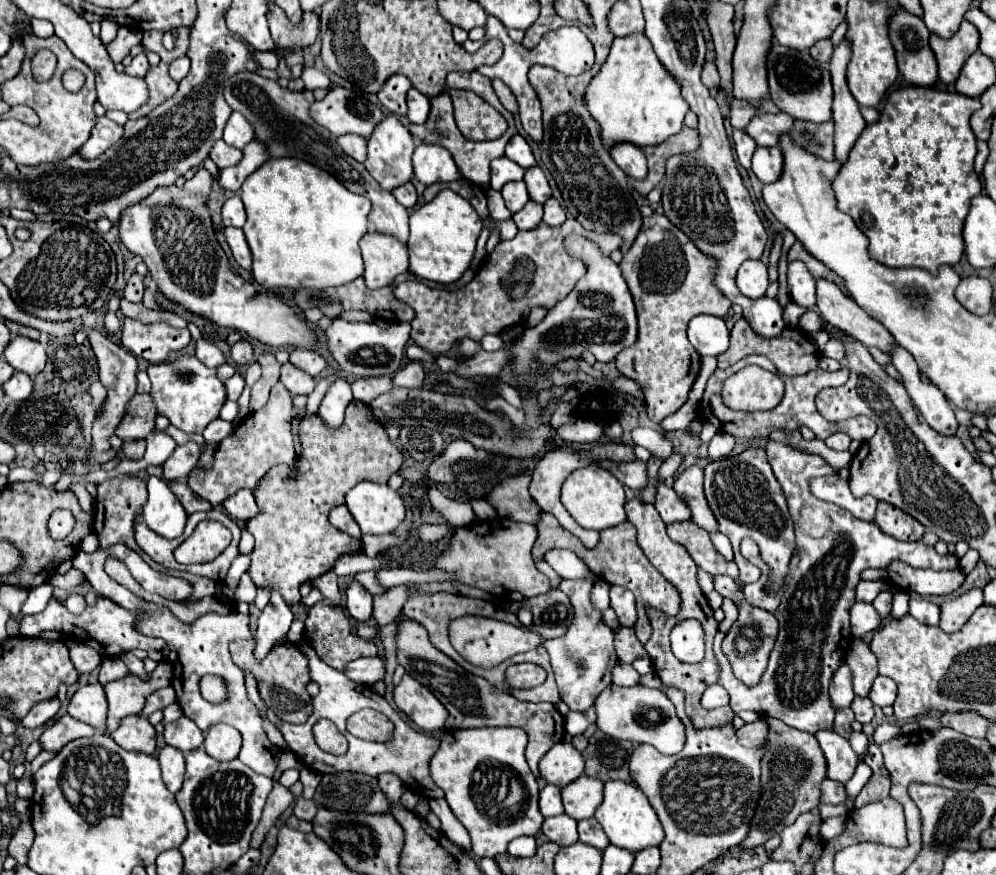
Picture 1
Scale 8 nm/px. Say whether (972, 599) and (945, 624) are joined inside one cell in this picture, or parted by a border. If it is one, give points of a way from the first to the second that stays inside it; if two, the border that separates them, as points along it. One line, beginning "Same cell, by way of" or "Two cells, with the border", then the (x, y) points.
Same cell, by way of (958, 610)

